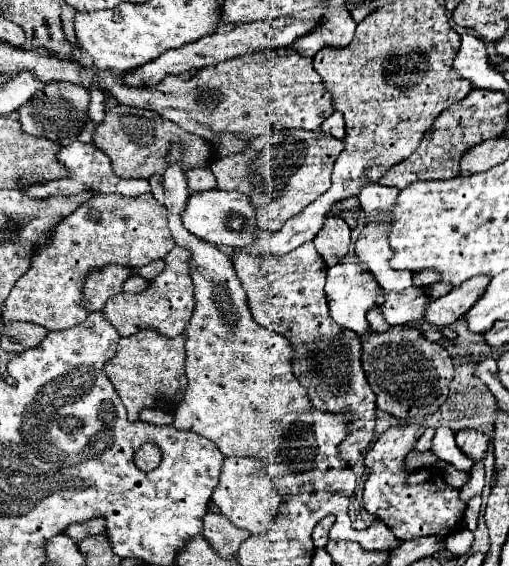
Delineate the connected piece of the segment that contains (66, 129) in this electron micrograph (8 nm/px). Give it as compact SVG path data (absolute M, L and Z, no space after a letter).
M64 81L50 83L44 91L36 93L32 101L28 101L22 109L18 109L22 129L30 135L42 135L52 141L72 141L84 127L84 121L88 117L88 103L90 95L84 87Z

